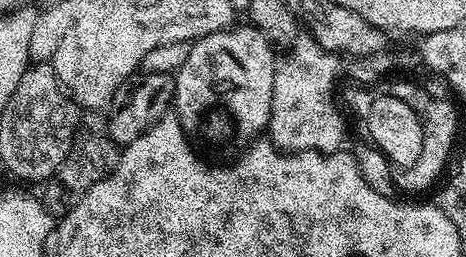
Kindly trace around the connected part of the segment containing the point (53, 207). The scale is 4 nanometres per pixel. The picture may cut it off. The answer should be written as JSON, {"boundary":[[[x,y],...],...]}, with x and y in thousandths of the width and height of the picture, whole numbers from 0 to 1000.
{"boundary":[[[215,428],[182,432],[163,490],[150,599],[142,599],[118,689],[101,704],[97,732],[103,735],[90,759],[94,813],[116,848],[135,848],[150,817],[159,817],[176,755],[185,755],[185,739],[193,739],[202,708],[219,708],[219,693],[227,693],[245,661],[245,646],[253,646],[260,588],[260,564],[245,553],[232,502],[230,447]]]}

